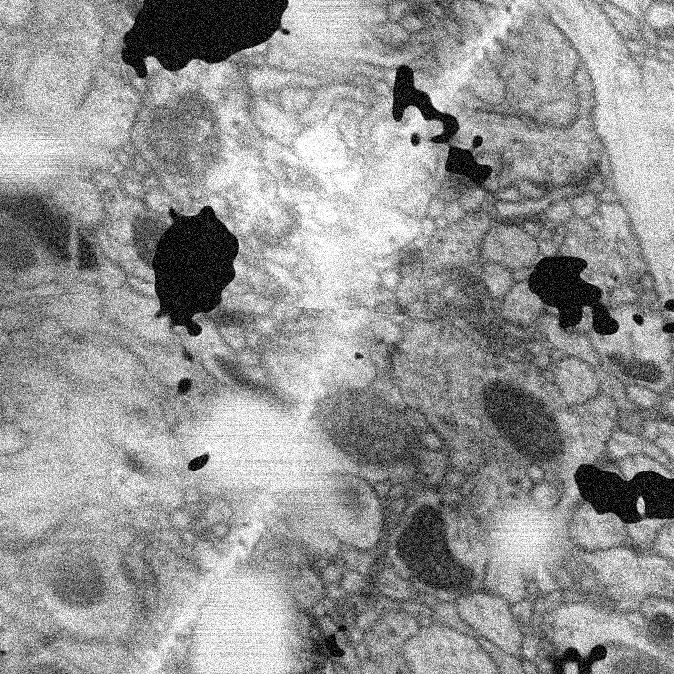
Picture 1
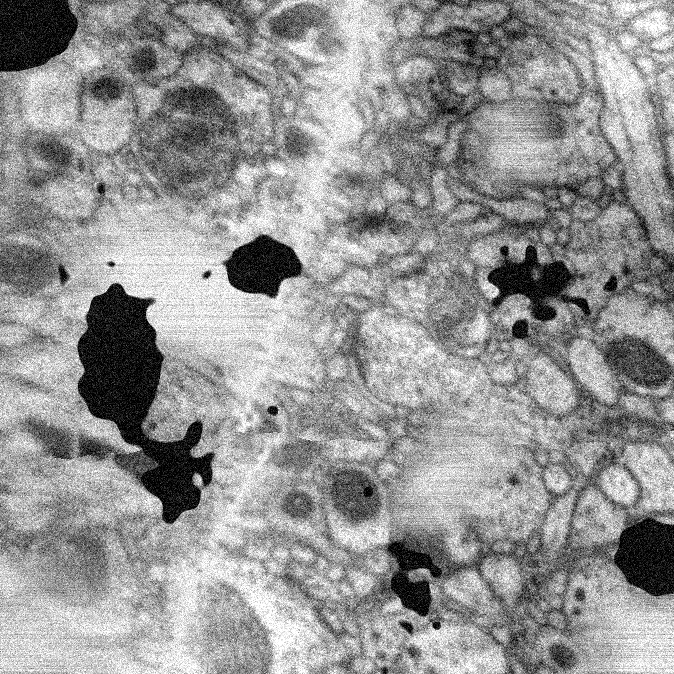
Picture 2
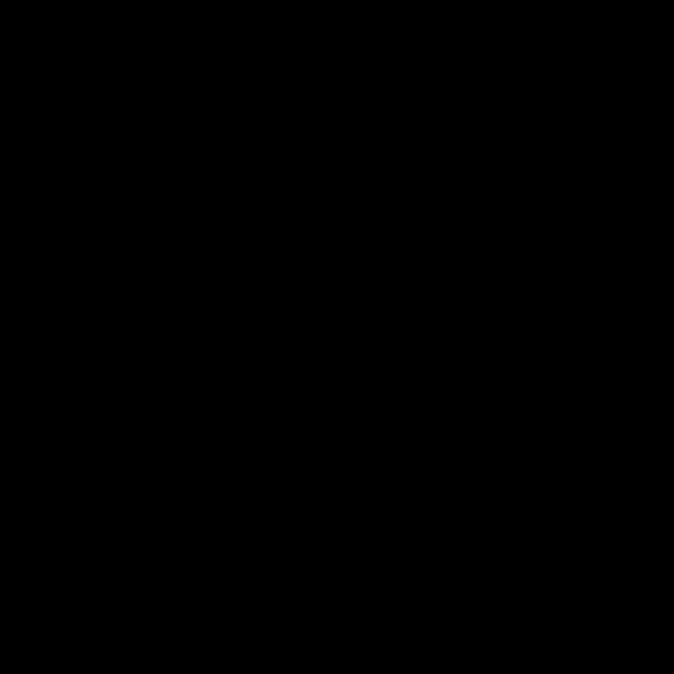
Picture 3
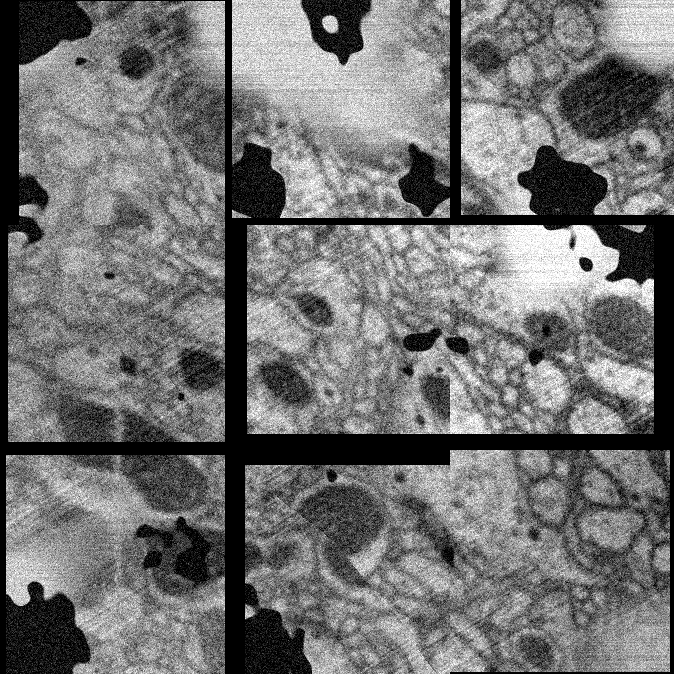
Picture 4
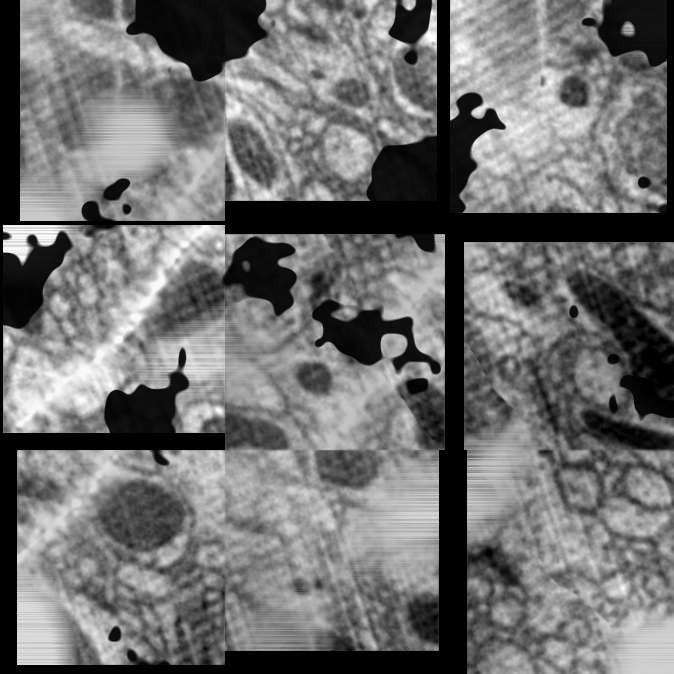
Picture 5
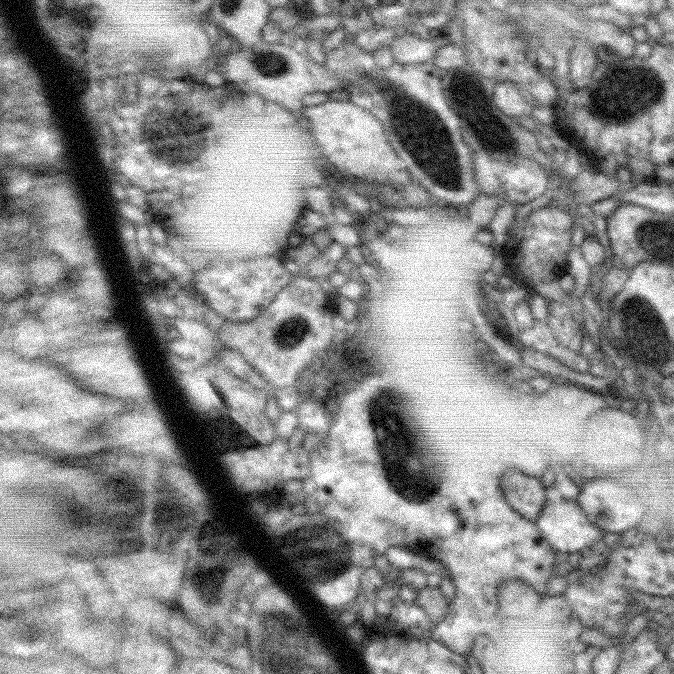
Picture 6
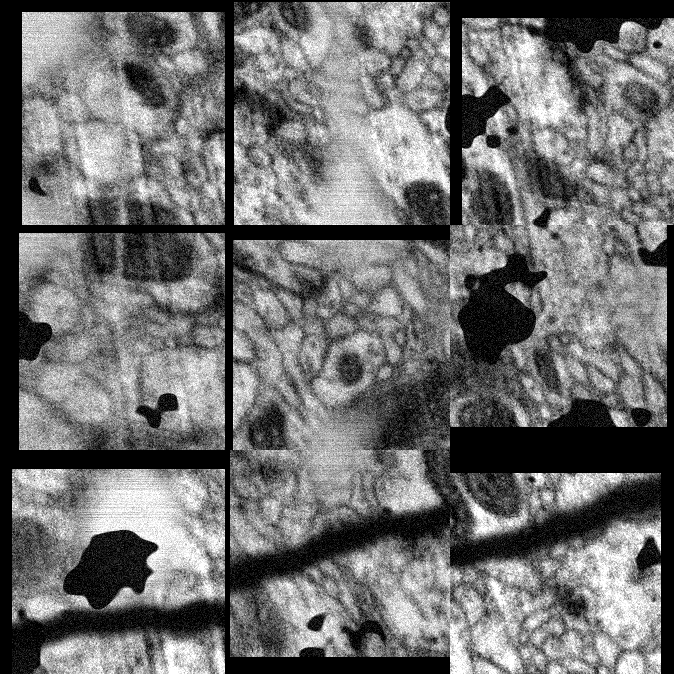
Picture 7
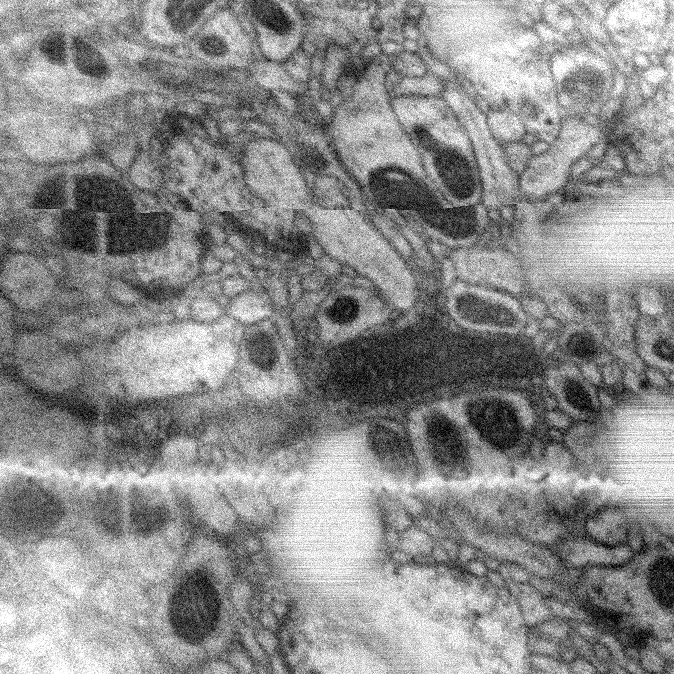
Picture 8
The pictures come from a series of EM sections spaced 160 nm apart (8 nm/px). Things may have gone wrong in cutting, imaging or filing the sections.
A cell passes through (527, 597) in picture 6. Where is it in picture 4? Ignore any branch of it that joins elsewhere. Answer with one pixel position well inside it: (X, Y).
(585, 666)

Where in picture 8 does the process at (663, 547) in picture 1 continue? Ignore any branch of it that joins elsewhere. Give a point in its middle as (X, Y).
(613, 527)

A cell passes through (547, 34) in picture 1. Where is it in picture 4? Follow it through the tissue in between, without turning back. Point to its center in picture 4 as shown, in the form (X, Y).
(553, 69)

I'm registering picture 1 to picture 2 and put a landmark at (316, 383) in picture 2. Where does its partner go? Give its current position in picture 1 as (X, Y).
(353, 387)

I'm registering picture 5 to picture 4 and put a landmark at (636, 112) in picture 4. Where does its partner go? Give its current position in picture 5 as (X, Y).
(189, 321)

